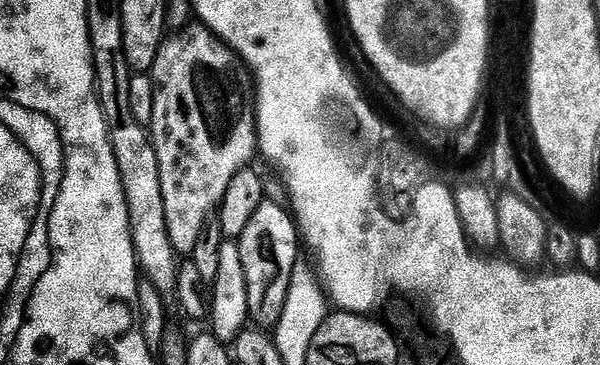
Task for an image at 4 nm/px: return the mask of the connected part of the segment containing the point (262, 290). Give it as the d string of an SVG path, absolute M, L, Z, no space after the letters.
M272 198L265 199L250 218L243 234L238 237L248 287L248 306L253 313L275 313L283 308L288 298L288 287L292 285L292 273L298 268L296 255L300 248L302 252L302 237L293 213L285 205L284 208L275 204Z

